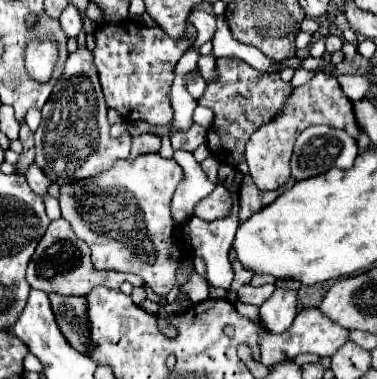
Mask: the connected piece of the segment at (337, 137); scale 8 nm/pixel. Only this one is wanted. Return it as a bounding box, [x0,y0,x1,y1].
[291,126,359,180]

